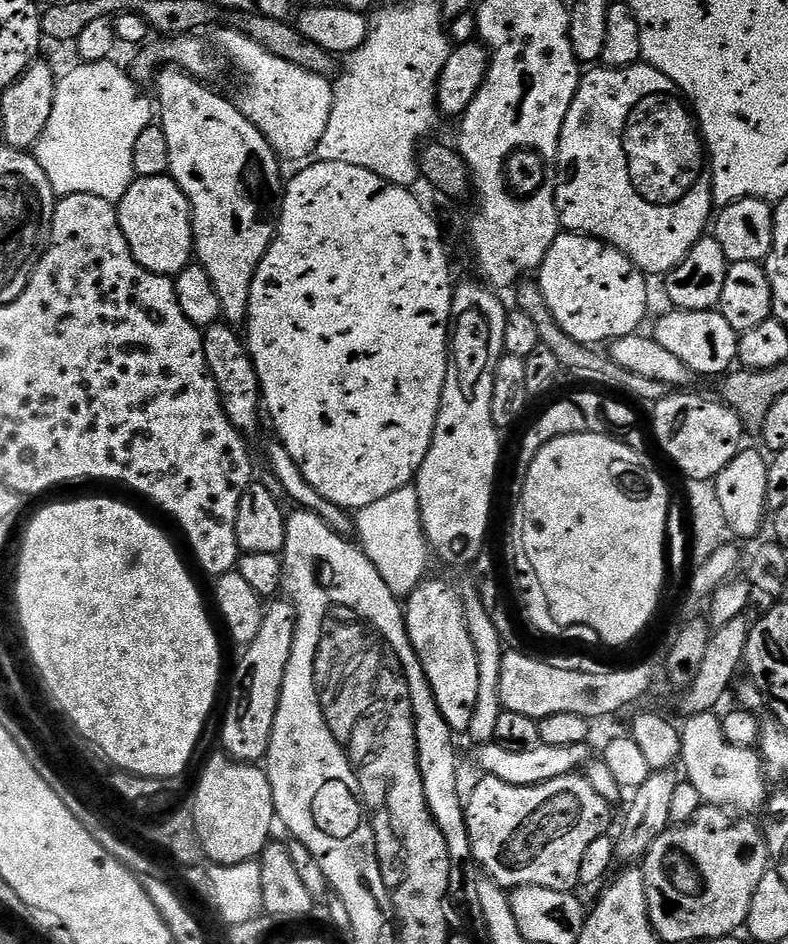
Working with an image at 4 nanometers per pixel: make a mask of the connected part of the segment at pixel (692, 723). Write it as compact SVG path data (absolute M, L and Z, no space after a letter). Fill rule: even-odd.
M715 711L689 715L680 728L680 760L687 783L698 789L701 801L708 806L756 814L764 804L766 781L762 761L752 748L734 746L724 736L721 717Z

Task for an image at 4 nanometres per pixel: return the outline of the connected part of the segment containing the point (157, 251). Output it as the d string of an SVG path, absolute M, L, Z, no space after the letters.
M171 175L146 178L141 176L133 180L126 194L118 201L116 210L118 222L122 226L122 234L134 254L138 263L159 276L175 277L177 272L187 268L194 260L194 245L192 243L192 207L186 194L176 183Z

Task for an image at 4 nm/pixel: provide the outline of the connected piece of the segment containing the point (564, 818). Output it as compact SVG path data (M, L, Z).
M573 774L563 776L562 778L554 778L554 782L542 782L538 786L510 786L510 782L502 782L502 778L494 778L493 776L481 775L480 781L472 788L472 793L466 796L464 804L464 821L468 827L468 845L472 848L471 859L477 860L484 867L484 876L493 880L499 888L505 890L515 890L517 888L525 888L526 886L542 886L550 890L558 890L559 892L573 891L580 884L580 871L582 870L582 857L586 854L590 842L594 842L594 838L605 835L609 831L608 827L612 824L613 805L608 804L605 798L590 786L590 782L583 775Z

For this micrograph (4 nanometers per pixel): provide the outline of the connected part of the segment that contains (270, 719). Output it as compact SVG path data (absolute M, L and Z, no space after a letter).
M287 598L273 599L264 609L258 638L243 649L244 657L237 662L236 673L232 676L232 697L220 728L220 740L224 743L223 751L233 760L256 764L267 757L295 637L296 607Z

